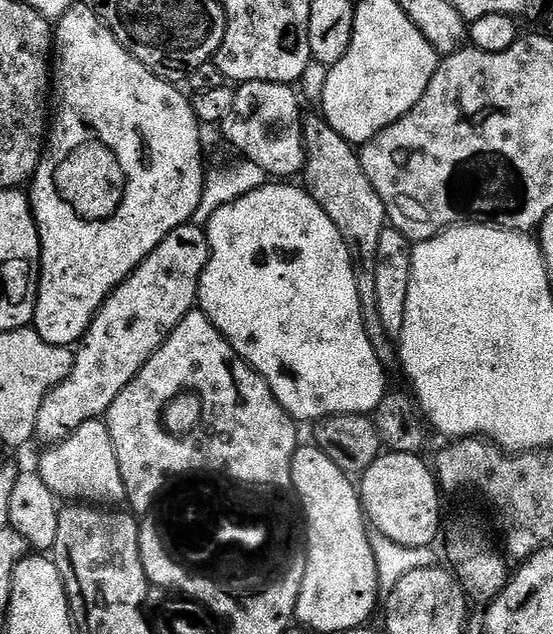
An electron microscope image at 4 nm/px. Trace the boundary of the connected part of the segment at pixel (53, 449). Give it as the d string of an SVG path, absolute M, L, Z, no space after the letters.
M88 420L65 440L53 443L40 456L38 471L58 498L68 502L87 502L92 506L116 506L125 499L122 474L118 470L118 454L108 433L107 423Z

